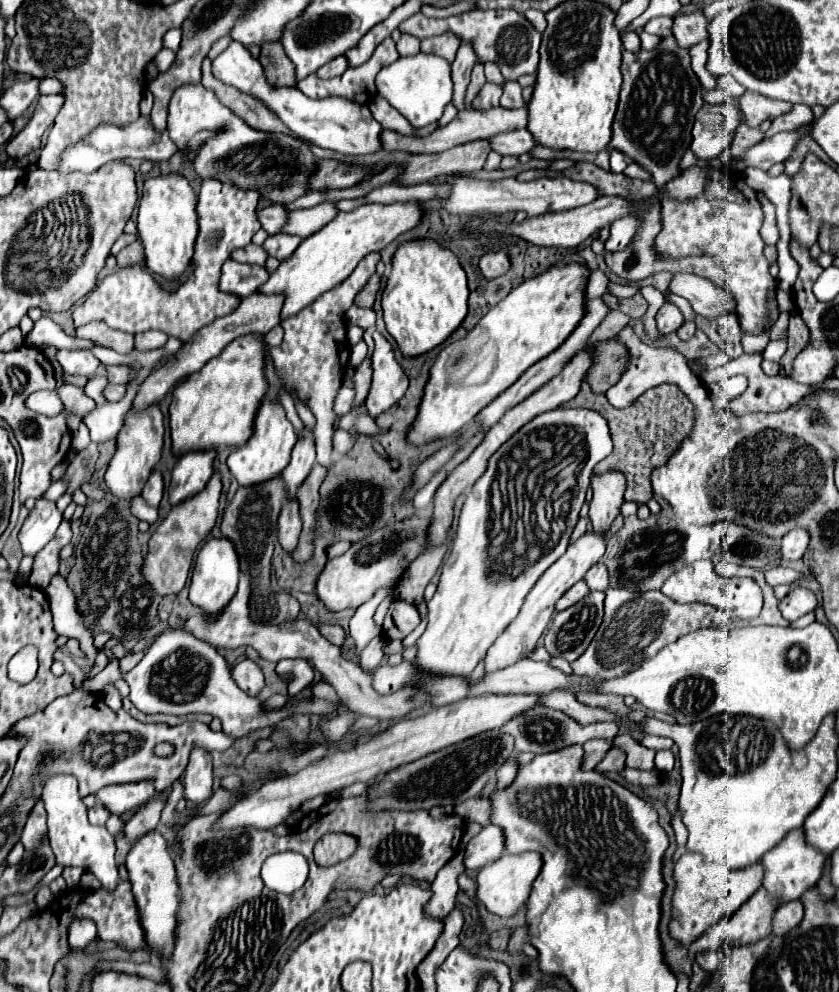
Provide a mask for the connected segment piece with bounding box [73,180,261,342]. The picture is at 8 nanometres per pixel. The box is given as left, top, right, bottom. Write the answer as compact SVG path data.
M203 180L197 214L199 214L199 236L195 244L195 270L179 286L177 292L165 292L159 284L151 278L147 270L143 270L143 248L137 250L137 256L129 256L131 260L121 266L113 276L107 276L87 298L81 306L75 308L73 320L75 328L89 324L89 322L105 322L109 328L139 334L147 330L161 330L167 336L175 336L181 342L187 342L197 330L211 324L215 318L221 318L233 312L239 304L237 296L225 294L219 290L219 276L221 264L229 258L235 248L243 248L251 242L253 234L261 228L257 220L257 202L259 192L237 188L235 184L221 182L221 180Z

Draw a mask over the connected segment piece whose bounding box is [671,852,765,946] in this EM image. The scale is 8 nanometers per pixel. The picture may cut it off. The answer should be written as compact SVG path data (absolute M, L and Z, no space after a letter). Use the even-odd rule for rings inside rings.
M697 852L683 854L675 864L675 894L673 894L673 920L671 920L671 936L681 944L689 946L695 942L709 926L717 924L725 916L733 916L743 902L747 902L759 888L763 880L765 868L761 862L751 864L741 870L727 870L719 864L709 864Z

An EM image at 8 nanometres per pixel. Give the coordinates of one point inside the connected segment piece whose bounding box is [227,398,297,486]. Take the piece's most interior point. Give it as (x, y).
(264, 457)

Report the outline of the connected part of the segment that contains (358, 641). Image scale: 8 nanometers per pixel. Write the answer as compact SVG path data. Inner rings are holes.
M383 588L383 592L377 592L367 604L363 604L359 610L356 610L350 619L349 634L355 640L355 646L357 646L359 652L367 646L369 640L373 640L375 636L381 634L381 628L373 620L375 608L379 606L379 602L385 596L393 596L393 594L395 594L395 588L391 588L391 590L389 588Z

